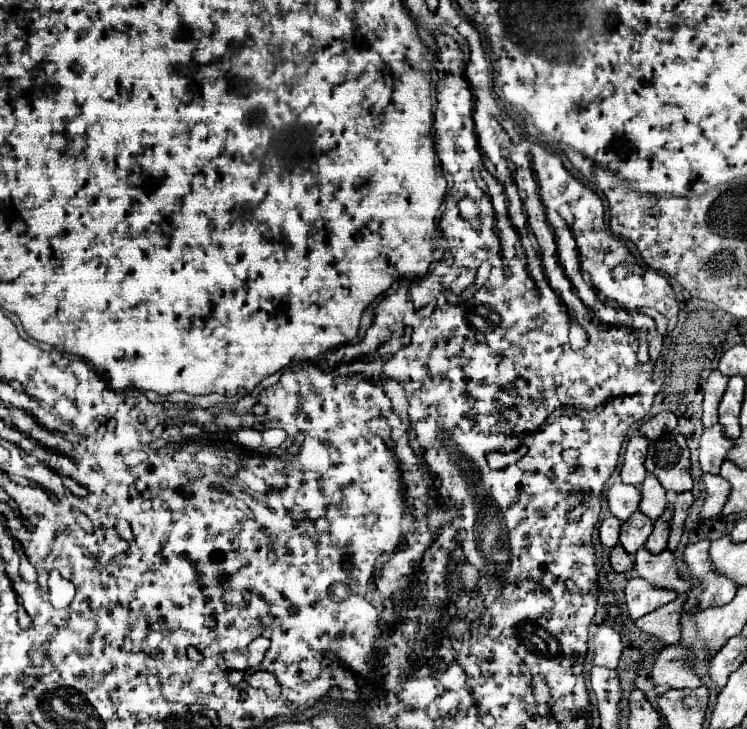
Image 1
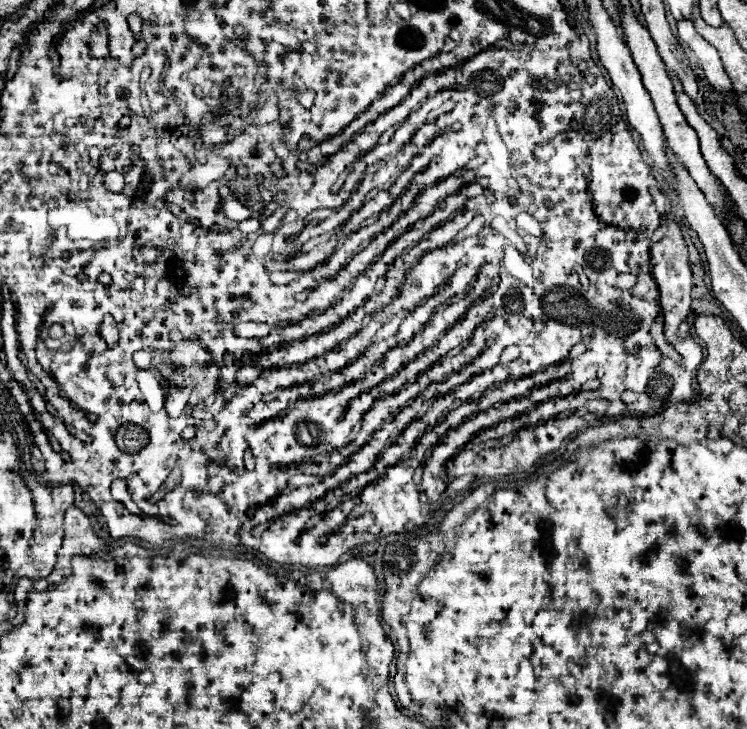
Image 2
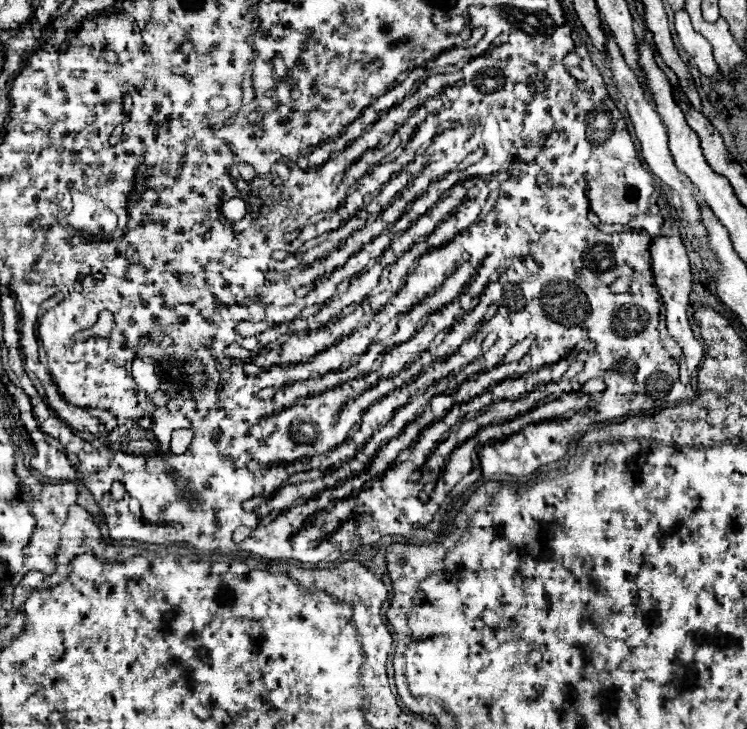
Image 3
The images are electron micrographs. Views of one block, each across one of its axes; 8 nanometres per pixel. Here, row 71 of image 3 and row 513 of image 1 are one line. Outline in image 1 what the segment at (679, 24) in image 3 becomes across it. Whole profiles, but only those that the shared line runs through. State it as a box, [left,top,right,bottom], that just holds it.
[700,474,730,518]

